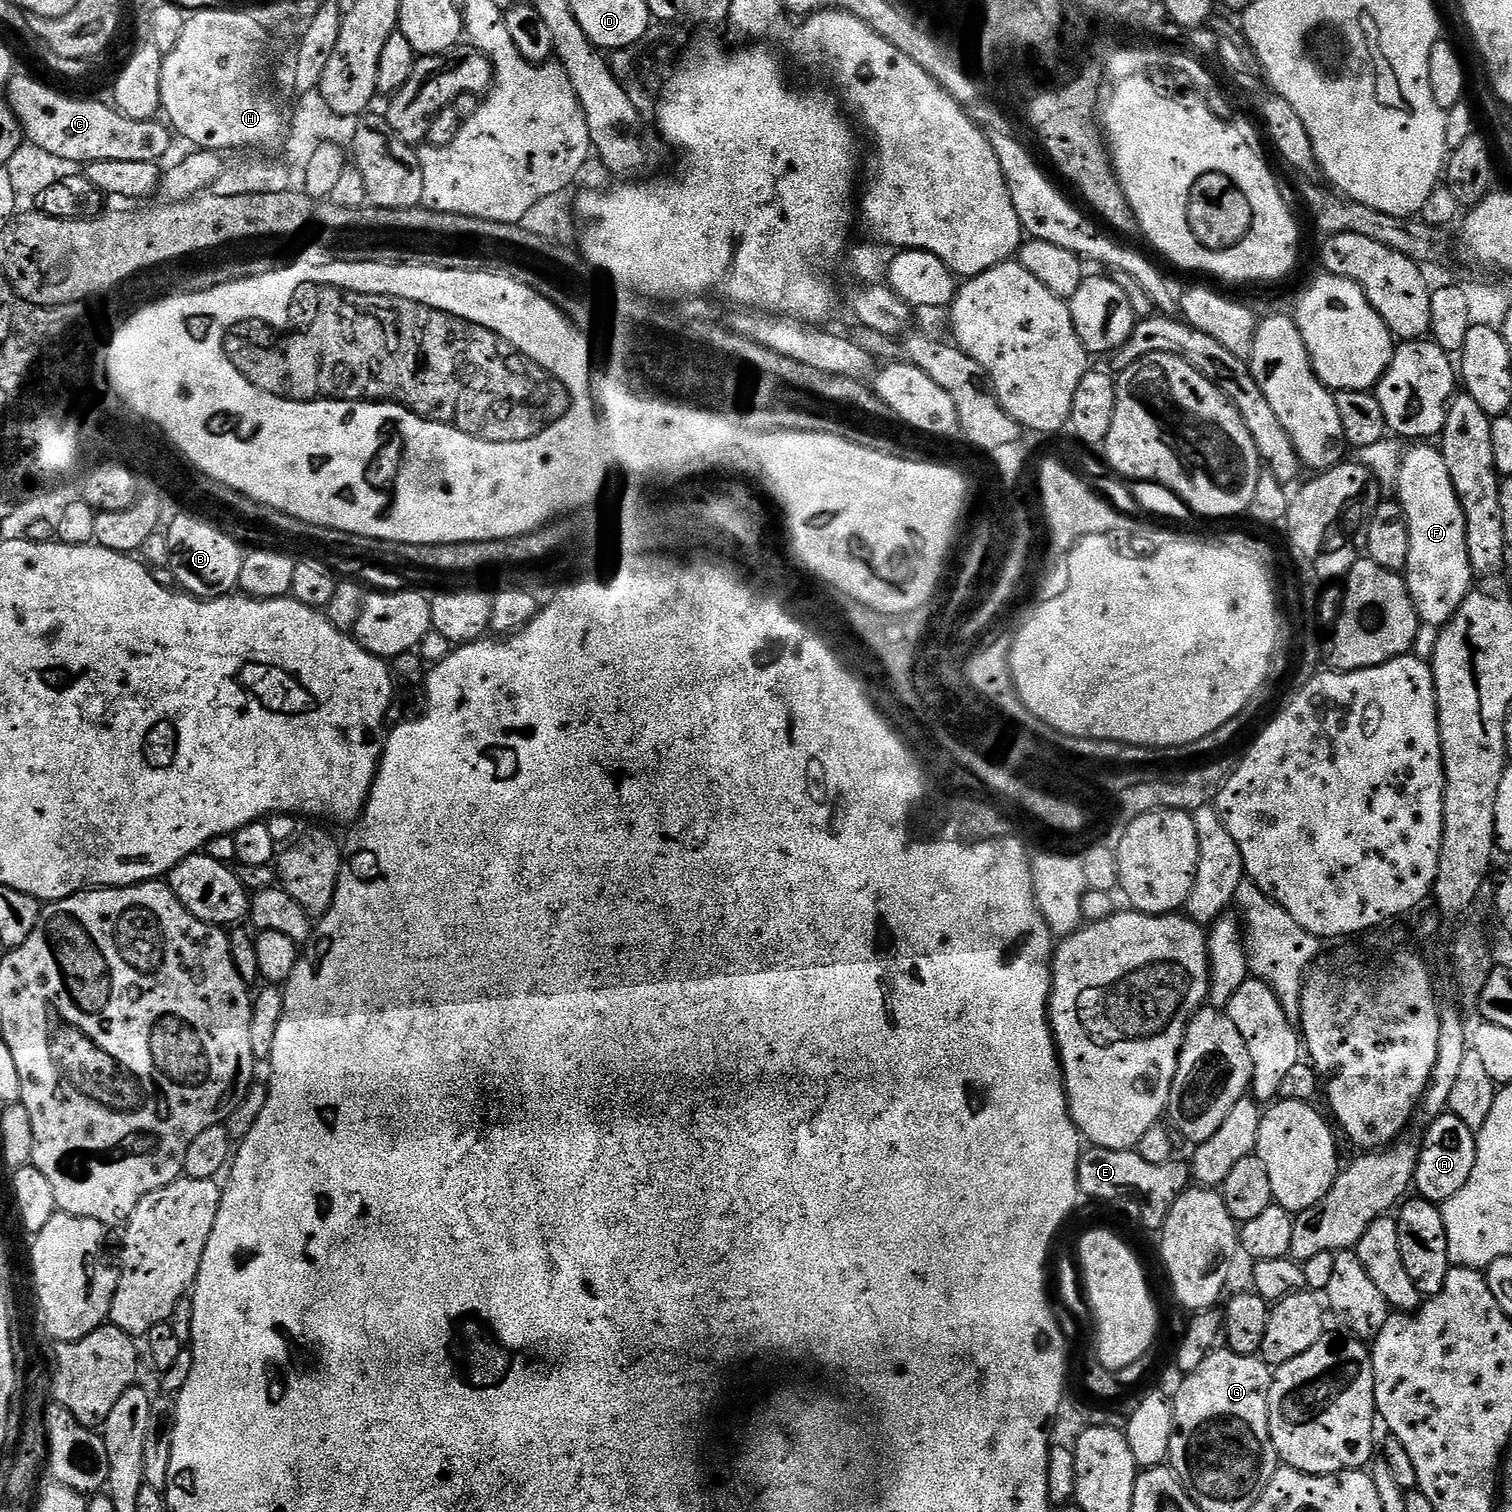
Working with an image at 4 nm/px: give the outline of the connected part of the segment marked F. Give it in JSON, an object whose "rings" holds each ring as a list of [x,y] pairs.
{"rings":[[[1428,442],[1409,447],[1399,463],[1394,492],[1398,503],[1404,507],[1410,534],[1408,561],[1402,575],[1408,583],[1408,593],[1414,602],[1414,610],[1420,616],[1421,625],[1439,630],[1450,622],[1450,618],[1454,618],[1454,614],[1474,588],[1474,573],[1470,566],[1470,554],[1466,550],[1466,514],[1462,514],[1462,504],[1458,502],[1454,482],[1450,482],[1450,470],[1446,470],[1446,462],[1439,447]]]}

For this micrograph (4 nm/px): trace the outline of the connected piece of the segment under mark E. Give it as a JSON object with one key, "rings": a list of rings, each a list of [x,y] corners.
{"rings":[[[1095,1146],[1081,1151],[1080,1154],[1084,1157],[1080,1172],[1081,1182],[1088,1193],[1095,1196],[1138,1193],[1142,1198],[1144,1219],[1148,1224],[1157,1225],[1160,1229],[1163,1229],[1174,1202],[1190,1184],[1189,1165],[1179,1164],[1179,1159],[1176,1158],[1167,1160],[1164,1164],[1155,1164],[1146,1162],[1146,1158],[1142,1158],[1142,1154],[1135,1150],[1106,1150]]]}

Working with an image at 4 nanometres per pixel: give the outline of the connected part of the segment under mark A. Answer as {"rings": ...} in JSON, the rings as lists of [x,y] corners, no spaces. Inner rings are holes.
{"rings":[[[1445,1114],[1432,1121],[1423,1133],[1424,1140],[1419,1141],[1420,1157],[1416,1159],[1416,1175],[1414,1188],[1423,1199],[1440,1206],[1444,1201],[1454,1198],[1462,1186],[1466,1186],[1466,1178],[1470,1178],[1470,1170],[1474,1170],[1476,1161],[1476,1133],[1462,1122],[1462,1118]]]}

